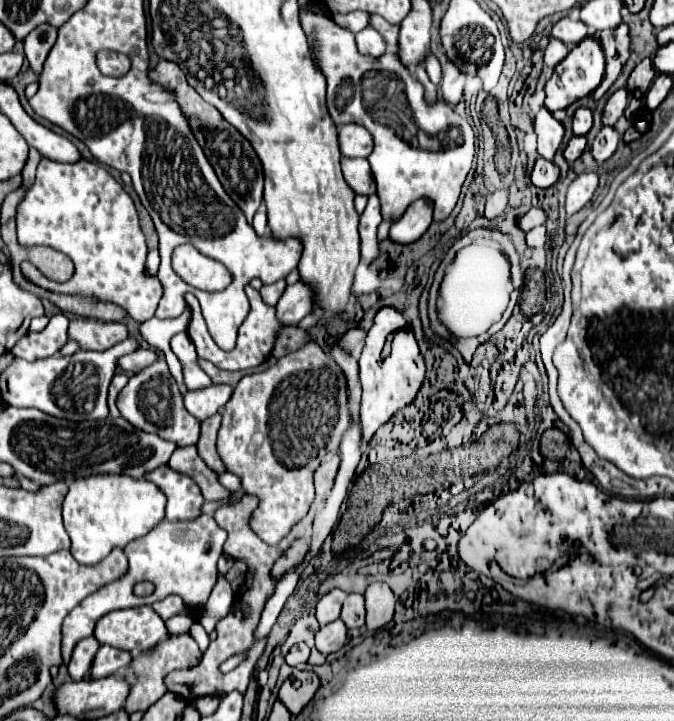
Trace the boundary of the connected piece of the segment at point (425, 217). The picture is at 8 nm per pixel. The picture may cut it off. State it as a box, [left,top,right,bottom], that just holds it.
[389,199,433,243]

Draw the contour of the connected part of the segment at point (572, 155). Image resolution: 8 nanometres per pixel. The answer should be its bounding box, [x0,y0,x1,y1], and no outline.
[563,137,585,161]

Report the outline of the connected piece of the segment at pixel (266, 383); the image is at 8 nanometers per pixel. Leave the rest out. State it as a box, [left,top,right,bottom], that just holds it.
[217,341,351,545]

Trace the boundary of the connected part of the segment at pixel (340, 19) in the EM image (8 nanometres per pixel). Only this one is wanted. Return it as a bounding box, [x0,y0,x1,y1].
[333,11,371,33]

